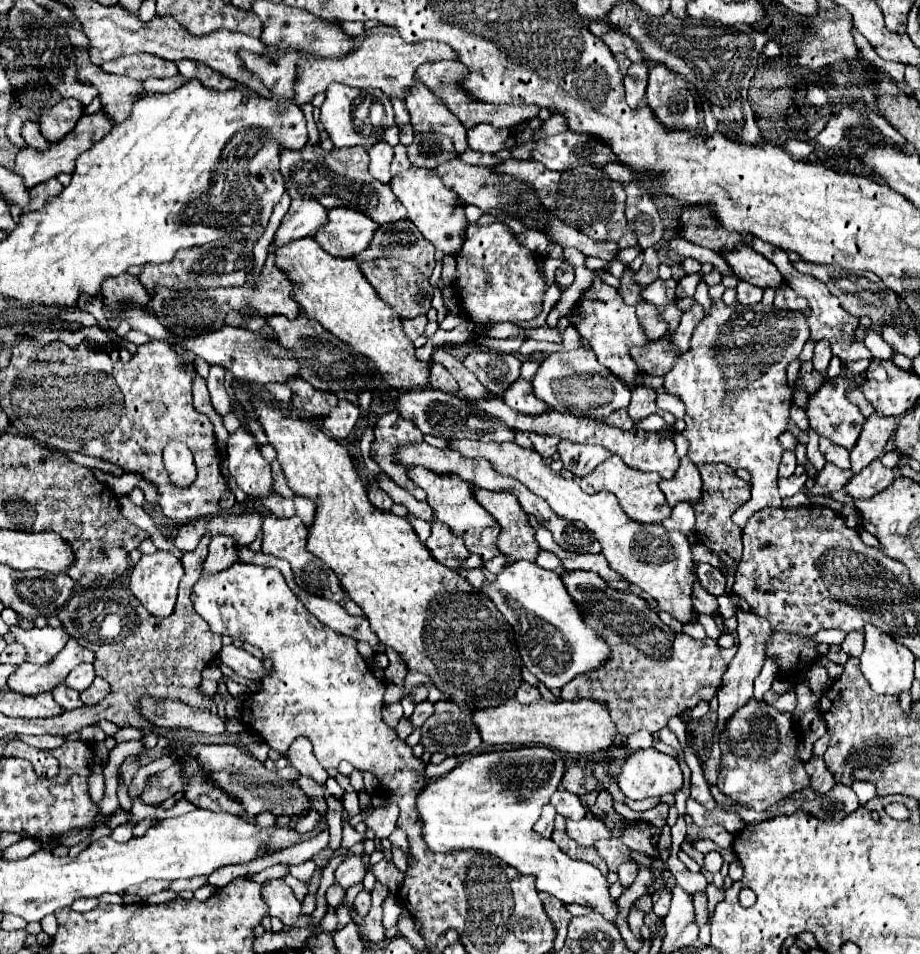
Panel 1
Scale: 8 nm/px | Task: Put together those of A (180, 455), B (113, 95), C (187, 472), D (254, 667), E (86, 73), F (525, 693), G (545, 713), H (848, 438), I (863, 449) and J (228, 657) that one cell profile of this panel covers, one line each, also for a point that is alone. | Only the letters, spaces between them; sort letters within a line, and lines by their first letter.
A C
B E
D J
F
G
H
I

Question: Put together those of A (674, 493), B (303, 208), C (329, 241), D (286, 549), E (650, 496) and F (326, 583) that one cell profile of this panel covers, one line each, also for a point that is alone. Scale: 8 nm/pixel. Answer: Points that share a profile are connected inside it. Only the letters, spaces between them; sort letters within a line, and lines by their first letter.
A
B
C
D F
E

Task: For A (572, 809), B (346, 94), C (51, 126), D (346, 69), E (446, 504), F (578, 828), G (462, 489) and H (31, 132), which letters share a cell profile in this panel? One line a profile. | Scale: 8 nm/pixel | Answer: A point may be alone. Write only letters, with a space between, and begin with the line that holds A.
A
B
C
D
E G
F
H

